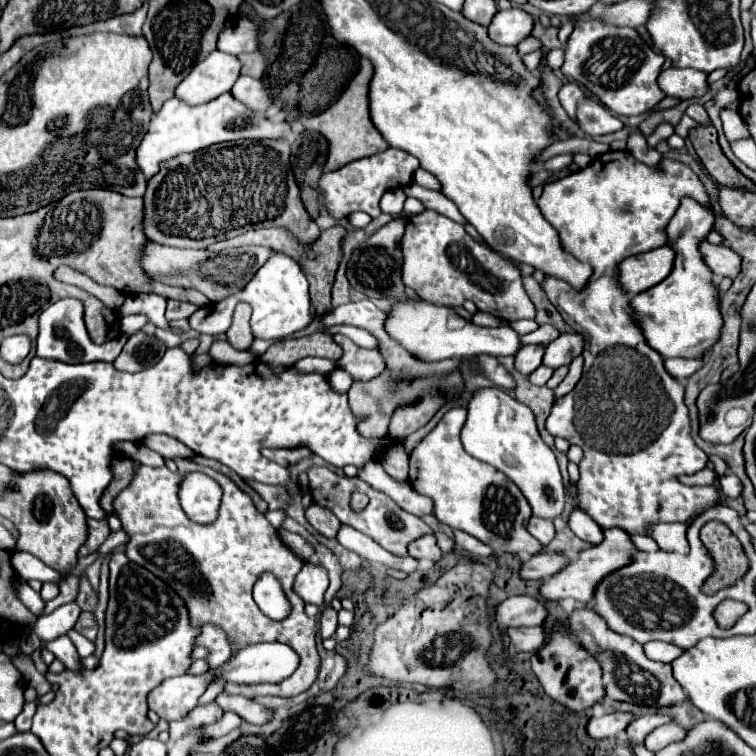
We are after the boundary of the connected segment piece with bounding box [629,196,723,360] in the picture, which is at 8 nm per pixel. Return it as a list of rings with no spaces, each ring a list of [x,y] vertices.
[[[683,196],[681,206],[667,224],[667,246],[675,252],[674,267],[670,275],[637,296],[631,298],[629,306],[637,326],[643,330],[645,342],[667,358],[695,358],[703,356],[719,338],[721,312],[717,304],[717,284],[713,282],[711,270],[699,258],[699,238],[705,238],[715,228],[715,212],[697,200]]]

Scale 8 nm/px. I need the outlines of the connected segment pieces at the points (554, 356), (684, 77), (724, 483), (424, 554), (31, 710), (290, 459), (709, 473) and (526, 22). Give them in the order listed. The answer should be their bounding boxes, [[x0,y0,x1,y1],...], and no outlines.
[[543,334,583,368],[657,68,709,100],[719,474,741,498],[407,534,441,562],[15,702,37,732],[261,446,311,466],[679,468,715,486],[487,8,533,46]]

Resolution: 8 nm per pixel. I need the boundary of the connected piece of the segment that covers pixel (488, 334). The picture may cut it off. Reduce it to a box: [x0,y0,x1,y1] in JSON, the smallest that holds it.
[385,300,519,362]

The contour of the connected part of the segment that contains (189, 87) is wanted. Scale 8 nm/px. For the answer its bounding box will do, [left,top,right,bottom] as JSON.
[175,50,241,106]

